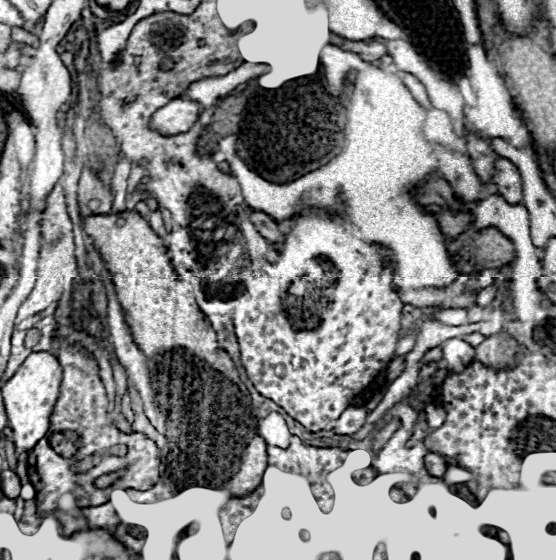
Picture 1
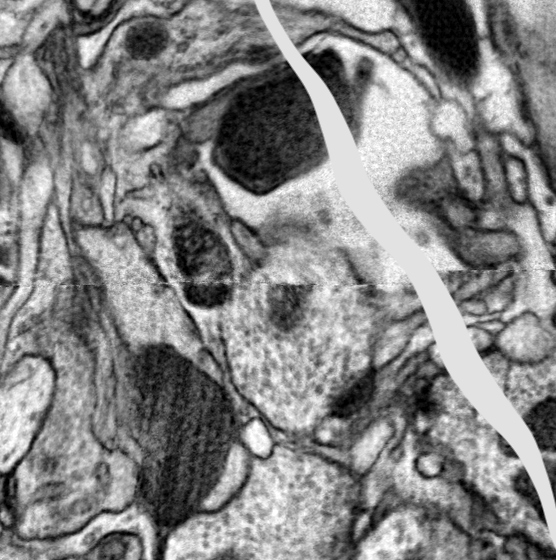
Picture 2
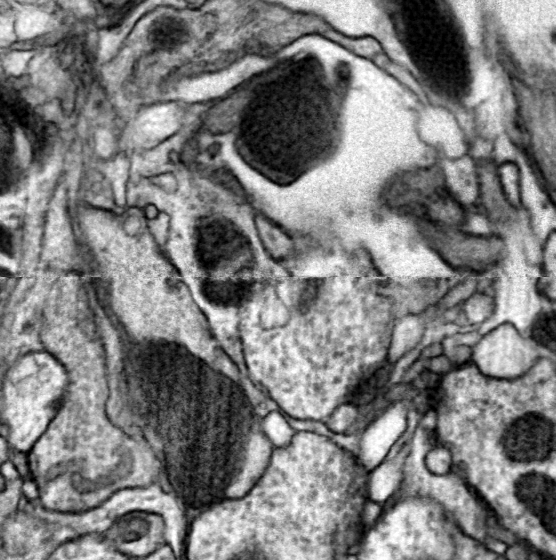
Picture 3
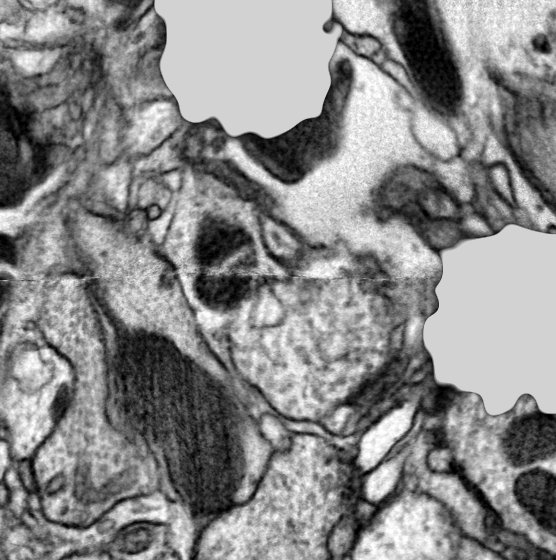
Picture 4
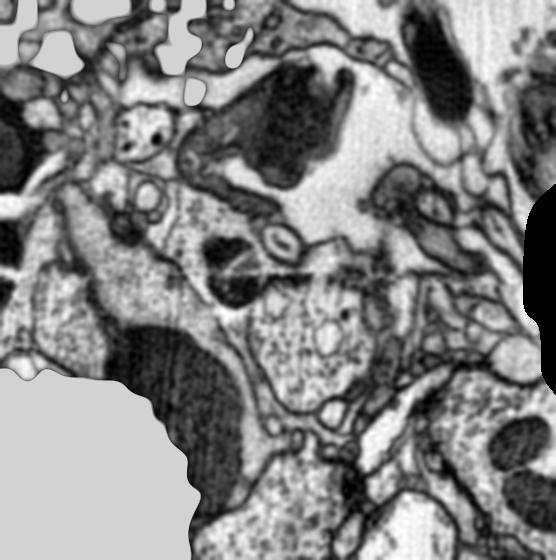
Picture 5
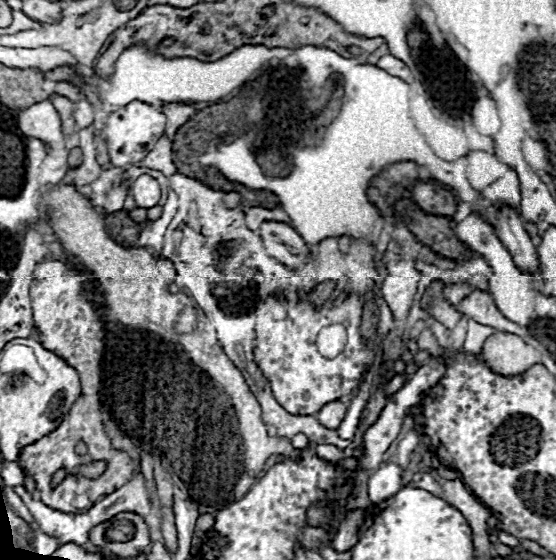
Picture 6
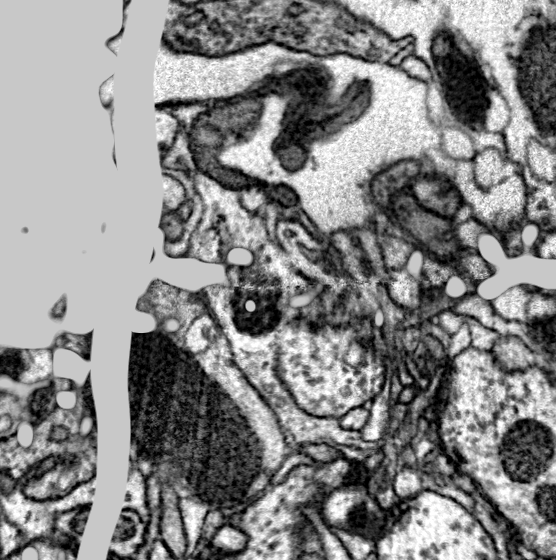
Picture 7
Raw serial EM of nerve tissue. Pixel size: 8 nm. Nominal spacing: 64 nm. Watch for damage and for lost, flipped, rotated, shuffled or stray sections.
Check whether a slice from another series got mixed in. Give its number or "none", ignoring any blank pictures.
none

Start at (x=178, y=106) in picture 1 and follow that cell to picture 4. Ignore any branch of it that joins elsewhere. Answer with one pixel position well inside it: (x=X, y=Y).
(x=151, y=125)

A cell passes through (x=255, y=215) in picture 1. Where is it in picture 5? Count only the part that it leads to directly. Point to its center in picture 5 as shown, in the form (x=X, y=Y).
(x=282, y=244)

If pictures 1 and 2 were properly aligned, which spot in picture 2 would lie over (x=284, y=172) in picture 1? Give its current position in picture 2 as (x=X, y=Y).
(x=262, y=180)

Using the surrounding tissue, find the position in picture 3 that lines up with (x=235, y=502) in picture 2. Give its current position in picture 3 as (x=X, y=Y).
(x=257, y=490)

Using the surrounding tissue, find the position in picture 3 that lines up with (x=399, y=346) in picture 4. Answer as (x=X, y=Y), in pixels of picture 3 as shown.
(x=388, y=345)

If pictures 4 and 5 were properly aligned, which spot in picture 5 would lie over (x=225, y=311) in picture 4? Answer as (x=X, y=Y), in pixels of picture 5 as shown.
(x=239, y=305)

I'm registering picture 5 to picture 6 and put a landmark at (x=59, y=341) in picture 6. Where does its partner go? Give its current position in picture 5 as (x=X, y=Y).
(x=59, y=347)

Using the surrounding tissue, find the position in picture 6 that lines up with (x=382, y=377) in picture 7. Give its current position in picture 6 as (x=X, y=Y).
(x=360, y=369)

